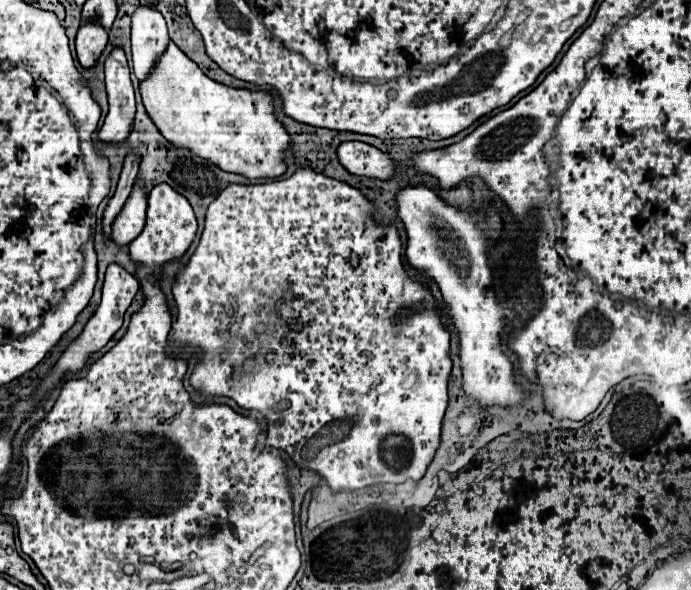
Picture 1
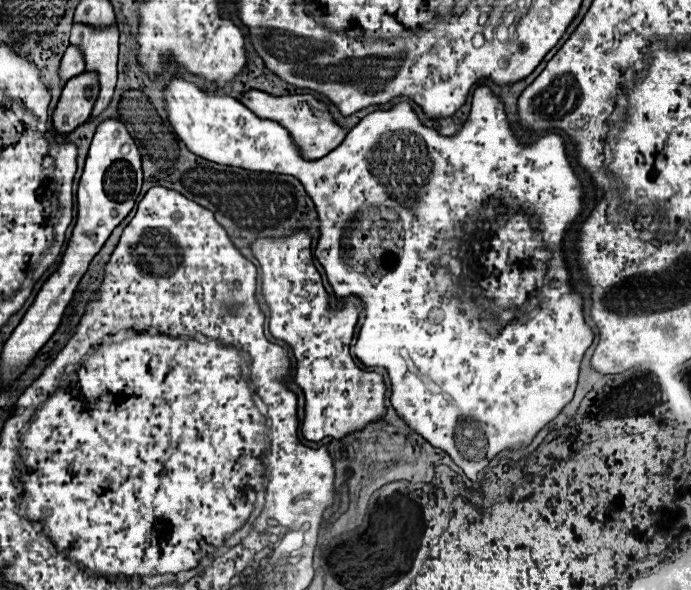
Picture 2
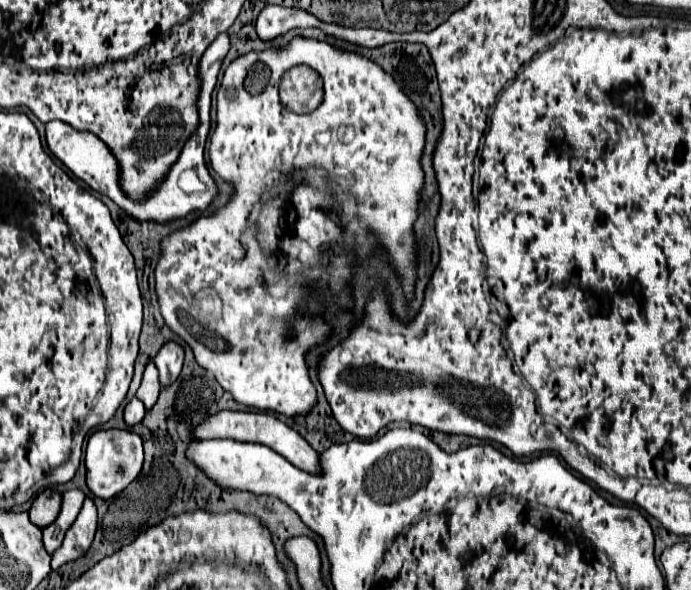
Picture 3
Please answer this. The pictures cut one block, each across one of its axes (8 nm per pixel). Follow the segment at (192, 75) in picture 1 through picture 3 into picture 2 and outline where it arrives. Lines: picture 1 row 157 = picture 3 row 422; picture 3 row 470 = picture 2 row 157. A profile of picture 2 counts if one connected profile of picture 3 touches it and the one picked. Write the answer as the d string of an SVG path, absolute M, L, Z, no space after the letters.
M250 90L246 96L242 96L242 104L246 104L260 118L270 118L270 120L286 126L306 158L322 158L322 156L326 156L330 150L340 146L342 138L346 138L346 134L348 134L346 128L342 128L342 126L338 126L334 122L332 114L328 110L328 104L324 104L322 100L316 100L312 94L278 96L276 98L276 96L270 96L266 92Z

